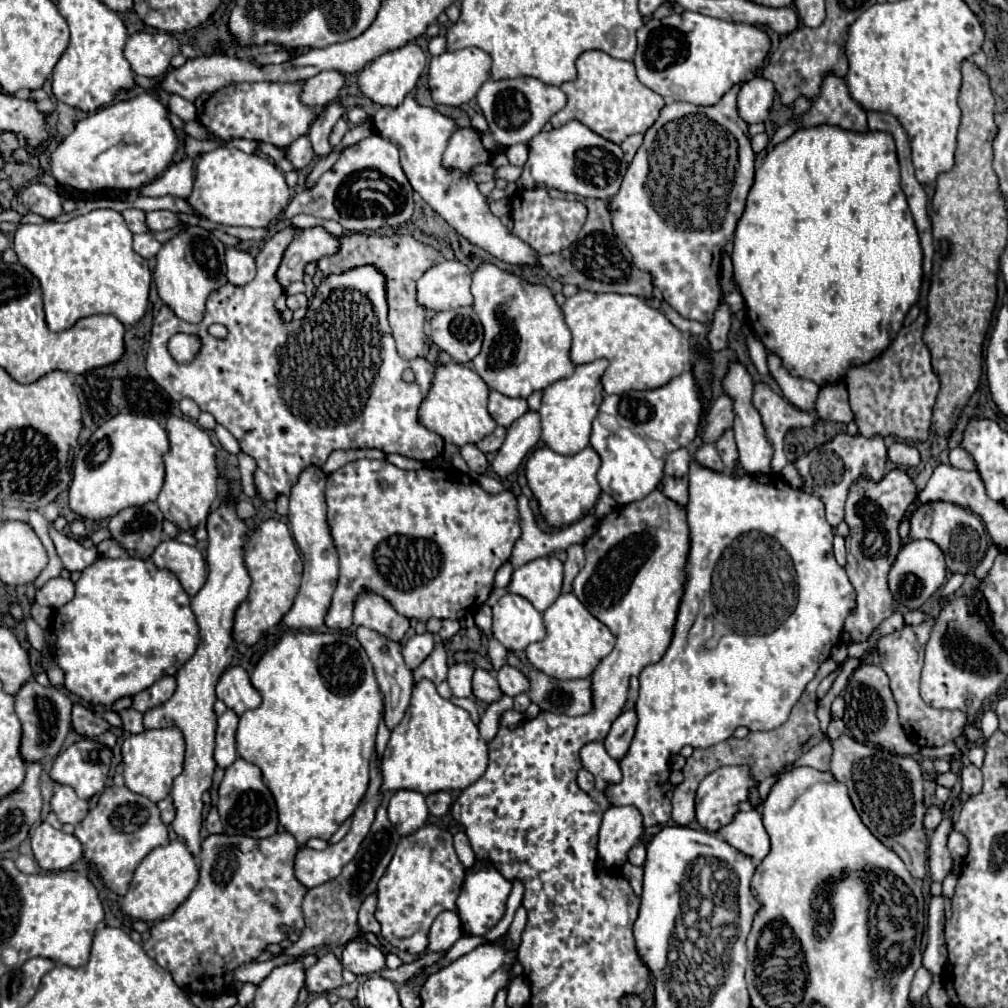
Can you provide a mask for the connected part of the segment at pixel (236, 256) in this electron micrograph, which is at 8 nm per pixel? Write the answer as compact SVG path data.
M234 247L226 249L226 265L228 265L228 281L232 285L246 285L254 279L256 275L256 265L254 259L246 251L238 251Z

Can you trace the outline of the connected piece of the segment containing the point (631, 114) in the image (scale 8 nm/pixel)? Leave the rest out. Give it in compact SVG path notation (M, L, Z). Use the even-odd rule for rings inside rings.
M586 51L578 57L576 67L578 79L560 87L566 93L568 103L550 119L554 127L562 127L570 119L576 119L604 139L620 145L626 137L644 133L654 125L660 109L664 107L664 99L638 81L632 61L614 59L602 51Z

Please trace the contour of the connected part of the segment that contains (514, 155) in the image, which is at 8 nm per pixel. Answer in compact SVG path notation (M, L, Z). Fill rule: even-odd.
M520 143L520 145L512 145L512 147L508 149L506 157L508 157L510 165L518 165L518 167L522 167L522 165L524 165L524 159L528 159L528 147L524 147L524 143Z

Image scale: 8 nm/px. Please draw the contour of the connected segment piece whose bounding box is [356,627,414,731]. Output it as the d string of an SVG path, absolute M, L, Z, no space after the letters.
M358 627L356 631L356 637L360 641L360 645L364 647L368 659L372 661L374 665L374 673L376 673L376 681L380 685L380 691L384 693L384 723L386 727L392 731L400 719L404 717L408 705L410 705L410 693L412 693L412 671L404 665L404 659L402 659L402 647L398 641L392 641L368 627Z

